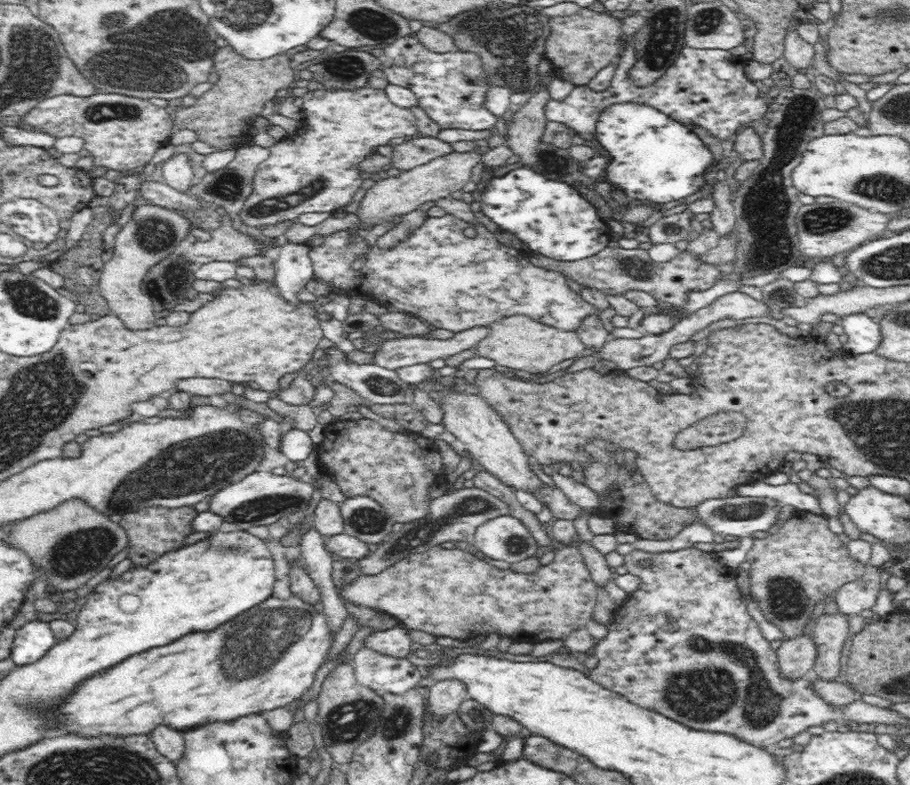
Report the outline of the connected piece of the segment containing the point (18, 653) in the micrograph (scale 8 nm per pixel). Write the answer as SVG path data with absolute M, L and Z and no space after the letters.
M35 619L15 632L10 655L17 666L32 664L41 659L56 642L49 624Z

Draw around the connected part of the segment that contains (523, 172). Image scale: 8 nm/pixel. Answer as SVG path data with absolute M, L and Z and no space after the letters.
M523 165L506 174L492 177L481 194L480 208L484 216L496 222L502 230L512 232L518 240L538 254L558 261L575 261L596 255L614 239L611 228L598 216L598 210L572 190L570 184L546 180L542 174Z

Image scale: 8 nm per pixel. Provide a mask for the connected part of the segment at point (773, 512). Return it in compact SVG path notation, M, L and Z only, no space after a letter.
M736 496L735 498L718 498L705 500L692 511L696 512L696 521L693 524L704 524L708 526L714 534L722 537L752 537L754 532L766 532L774 526L778 520L778 512L781 510L777 500L764 497Z

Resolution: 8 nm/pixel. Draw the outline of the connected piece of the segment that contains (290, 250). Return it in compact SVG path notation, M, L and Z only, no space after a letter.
M286 242L280 248L278 260L274 262L277 291L291 305L297 303L299 300L298 293L305 289L308 282L315 279L313 264L311 258L308 256L308 248L309 244L300 245Z

